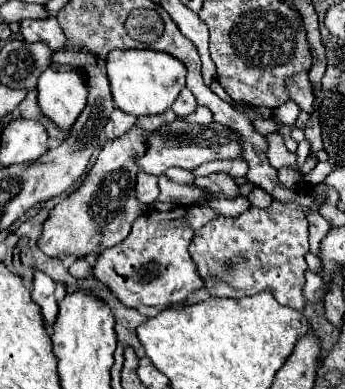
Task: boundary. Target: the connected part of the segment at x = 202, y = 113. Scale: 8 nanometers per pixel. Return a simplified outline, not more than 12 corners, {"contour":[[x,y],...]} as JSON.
{"contour":[[202,105],[190,117],[182,117],[182,121],[196,123],[212,123],[212,111]]}

